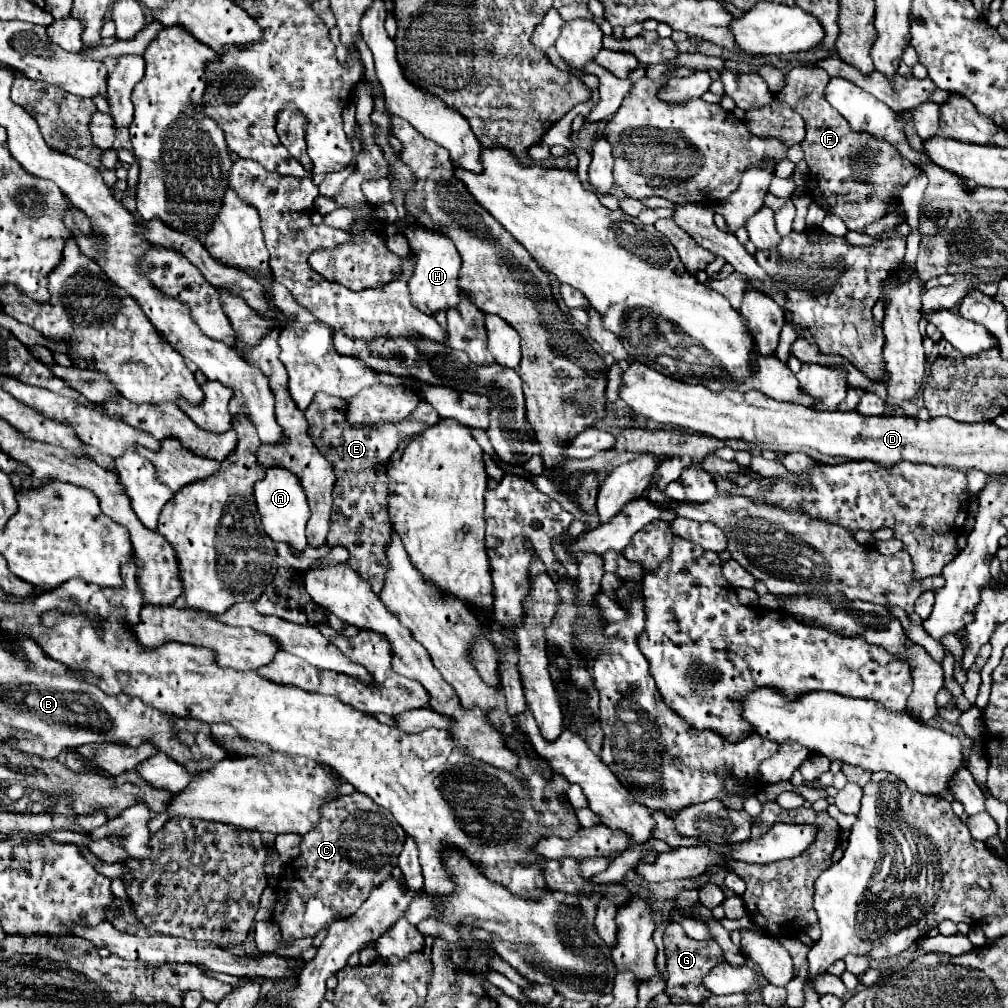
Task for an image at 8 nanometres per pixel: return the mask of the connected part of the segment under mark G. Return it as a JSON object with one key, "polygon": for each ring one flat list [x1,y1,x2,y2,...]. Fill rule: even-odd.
{"polygon":[[678,922,668,924,666,932,664,932,664,952,666,952,666,988,664,994,668,994,670,1004,678,1004,678,1002,704,1002,710,996,710,990,702,984,704,976,718,964,724,962,724,954,720,950,720,946,714,940,708,942,698,942,686,936,684,928],[680,996,684,996,686,1000,680,1000]]}

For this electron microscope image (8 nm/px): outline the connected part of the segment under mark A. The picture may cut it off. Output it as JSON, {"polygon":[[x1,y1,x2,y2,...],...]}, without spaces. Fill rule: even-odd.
{"polygon":[[268,468,266,476,262,480,256,482,254,486,254,498,256,498,256,508,260,512,260,520,262,526,266,530,266,534,272,540,280,540,280,542,288,542,292,544,296,550,304,550,306,548,306,522,308,522,308,502,306,502,306,492,304,486,300,484,300,478,284,468]]}

